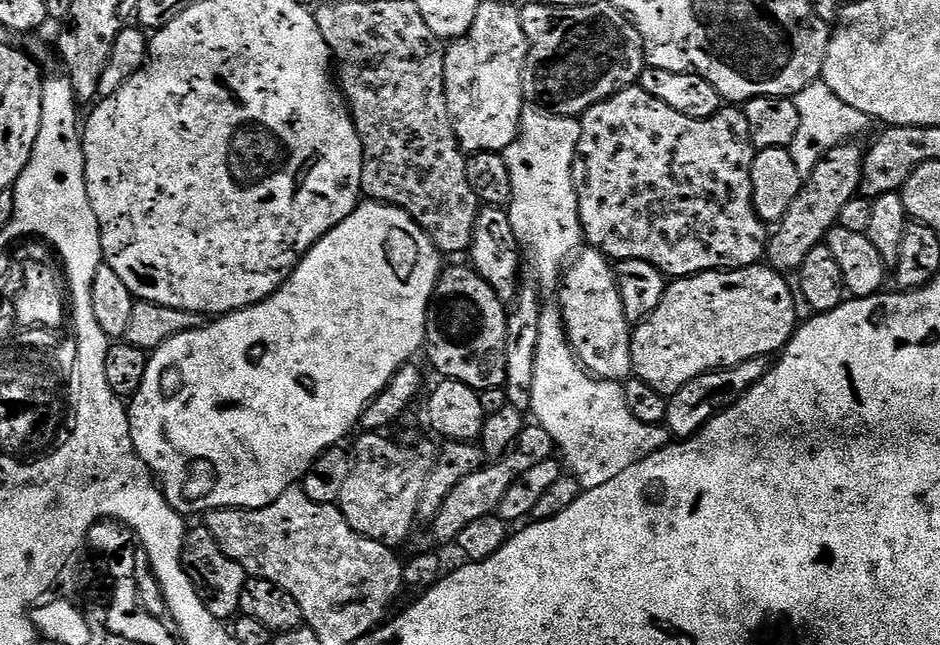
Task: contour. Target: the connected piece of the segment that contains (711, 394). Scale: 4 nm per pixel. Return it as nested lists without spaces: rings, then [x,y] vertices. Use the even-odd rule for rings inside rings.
[[[764,358],[747,360],[733,368],[718,368],[715,372],[707,372],[686,382],[668,396],[668,409],[664,424],[669,433],[676,438],[695,436],[717,412],[731,408],[740,396],[752,389],[765,376],[769,367],[769,361]]]

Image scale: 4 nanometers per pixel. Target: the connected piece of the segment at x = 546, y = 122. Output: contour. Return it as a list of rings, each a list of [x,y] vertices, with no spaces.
[[[535,106],[525,107],[520,115],[520,130],[516,133],[516,141],[505,148],[502,155],[506,166],[510,166],[510,186],[512,199],[506,207],[510,226],[514,226],[516,240],[521,249],[526,253],[526,260],[532,263],[536,271],[534,277],[541,293],[555,293],[562,283],[562,273],[570,258],[581,251],[586,237],[580,221],[580,207],[578,194],[574,190],[572,167],[574,154],[580,137],[580,121],[575,116],[555,116],[553,112]]]

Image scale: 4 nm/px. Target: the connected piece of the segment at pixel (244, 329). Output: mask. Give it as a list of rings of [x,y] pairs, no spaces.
[[[365,199],[356,205],[347,218],[338,222],[338,226],[331,228],[308,253],[301,256],[300,265],[274,294],[254,306],[213,319],[202,328],[178,334],[151,353],[146,366],[146,378],[142,378],[142,386],[138,386],[127,405],[128,421],[134,446],[142,450],[142,462],[146,462],[164,489],[169,506],[181,514],[207,514],[218,508],[261,508],[270,506],[270,502],[274,502],[288,488],[299,485],[317,457],[326,449],[344,442],[348,431],[359,425],[368,405],[387,386],[390,378],[415,357],[412,355],[419,348],[421,351],[425,347],[428,308],[432,305],[432,295],[442,271],[440,259],[442,253],[436,243],[424,233],[414,218],[410,218],[410,214],[406,214],[406,210],[395,208],[393,204],[382,204],[379,200]]]

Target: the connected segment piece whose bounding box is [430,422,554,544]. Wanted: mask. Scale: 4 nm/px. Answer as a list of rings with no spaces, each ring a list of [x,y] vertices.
[[[525,423],[522,434],[518,434],[518,438],[514,438],[514,442],[508,447],[506,454],[495,457],[494,462],[485,463],[483,468],[470,474],[470,478],[466,478],[452,491],[452,495],[440,509],[440,515],[430,524],[437,542],[444,544],[447,540],[448,543],[455,541],[456,536],[462,534],[462,530],[466,530],[466,526],[470,526],[470,522],[493,515],[496,507],[502,502],[506,490],[510,490],[510,486],[514,486],[514,482],[518,482],[518,478],[522,478],[522,474],[526,474],[526,470],[530,470],[530,466],[551,460],[553,456],[554,445],[550,434],[546,434],[546,430],[542,430],[540,424]]]

